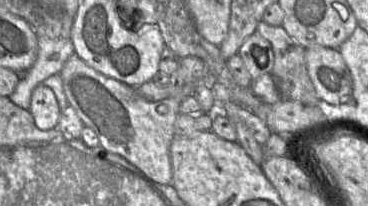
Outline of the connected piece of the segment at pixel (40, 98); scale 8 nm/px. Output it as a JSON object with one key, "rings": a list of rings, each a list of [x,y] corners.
{"rings":[[[44,84],[38,85],[33,90],[29,111],[39,129],[48,130],[58,125],[60,106],[54,92]]]}

